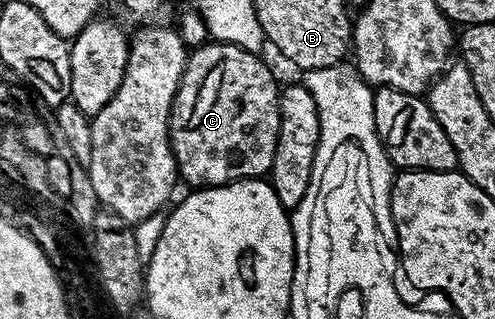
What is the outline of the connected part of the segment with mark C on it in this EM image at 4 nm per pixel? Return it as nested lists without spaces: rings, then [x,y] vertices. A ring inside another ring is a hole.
[[[208,42],[202,48],[197,48],[188,53],[185,62],[185,73],[181,79],[181,85],[177,91],[177,97],[173,99],[173,112],[169,116],[169,145],[173,151],[173,157],[177,163],[177,175],[182,181],[185,180],[194,189],[211,188],[218,184],[231,184],[234,180],[251,180],[261,178],[269,171],[275,158],[275,146],[279,138],[279,83],[273,77],[273,72],[260,60],[257,52],[249,52],[246,48],[240,48],[234,44],[222,44],[220,42]]]

